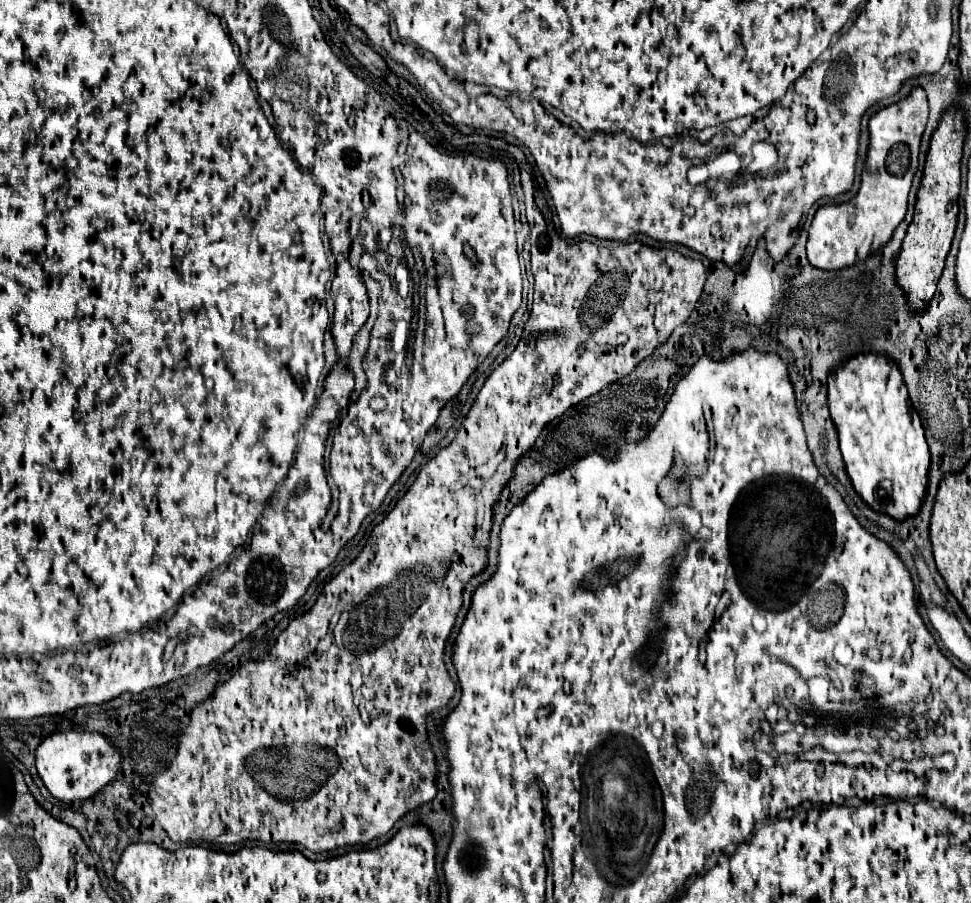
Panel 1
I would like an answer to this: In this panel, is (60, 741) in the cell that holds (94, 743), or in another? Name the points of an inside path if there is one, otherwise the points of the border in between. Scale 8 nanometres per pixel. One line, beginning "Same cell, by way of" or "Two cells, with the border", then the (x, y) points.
Same cell, by way of (89, 744)

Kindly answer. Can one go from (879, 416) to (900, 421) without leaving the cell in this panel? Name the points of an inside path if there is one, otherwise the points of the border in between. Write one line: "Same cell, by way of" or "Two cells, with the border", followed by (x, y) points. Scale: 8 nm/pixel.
Same cell, by way of (889, 417)

